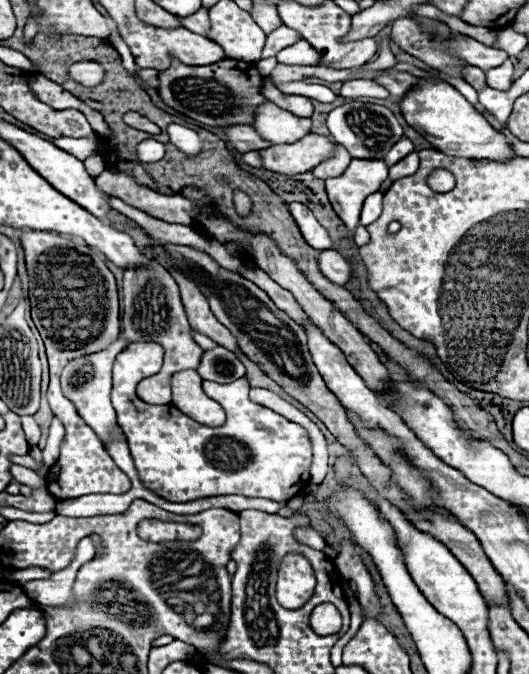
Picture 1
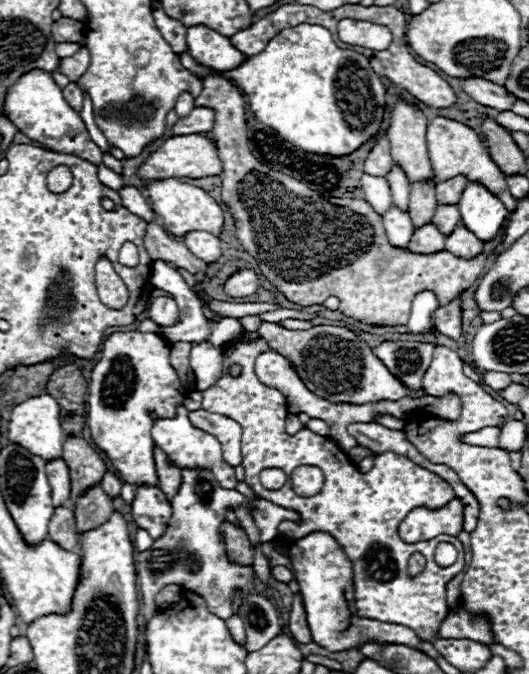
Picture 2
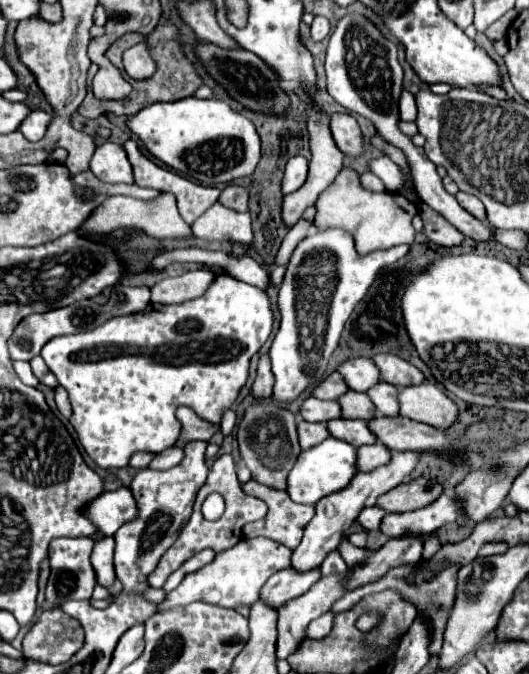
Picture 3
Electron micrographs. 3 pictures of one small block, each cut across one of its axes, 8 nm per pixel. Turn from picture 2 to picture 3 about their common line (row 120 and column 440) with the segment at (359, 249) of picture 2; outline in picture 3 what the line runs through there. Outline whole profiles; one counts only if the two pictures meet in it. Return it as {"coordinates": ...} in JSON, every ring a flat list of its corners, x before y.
{"coordinates":[[420,206,420,216,424,220,424,234,428,236,428,240,432,240,438,246,458,246,462,244,464,236,452,226,448,224,448,220,444,220,436,210,432,210,430,206]]}

